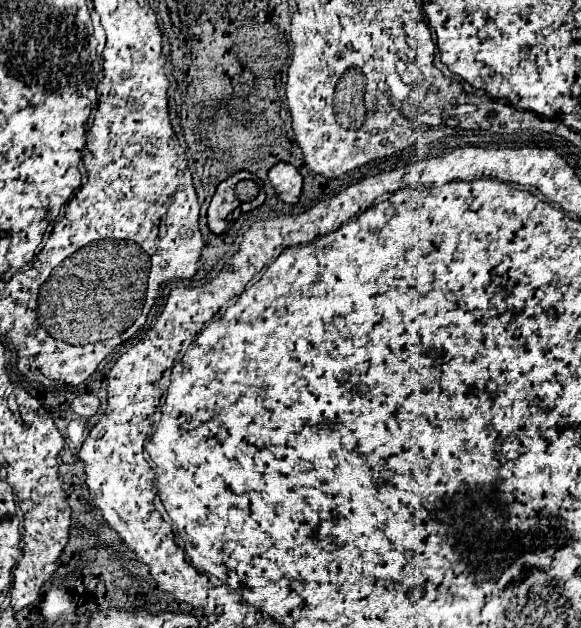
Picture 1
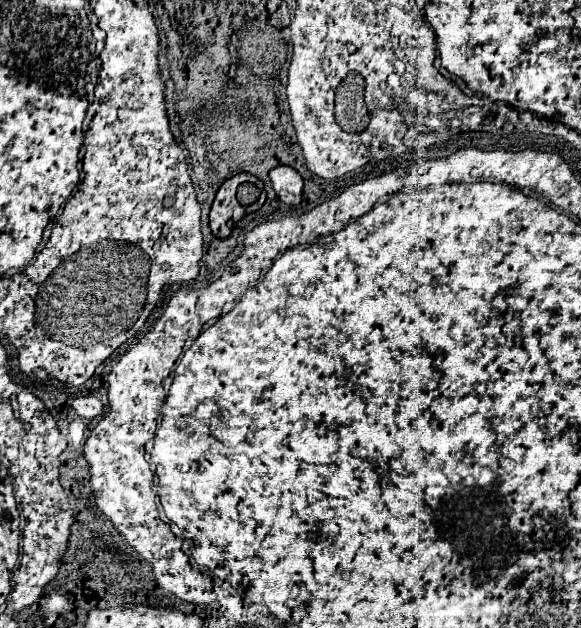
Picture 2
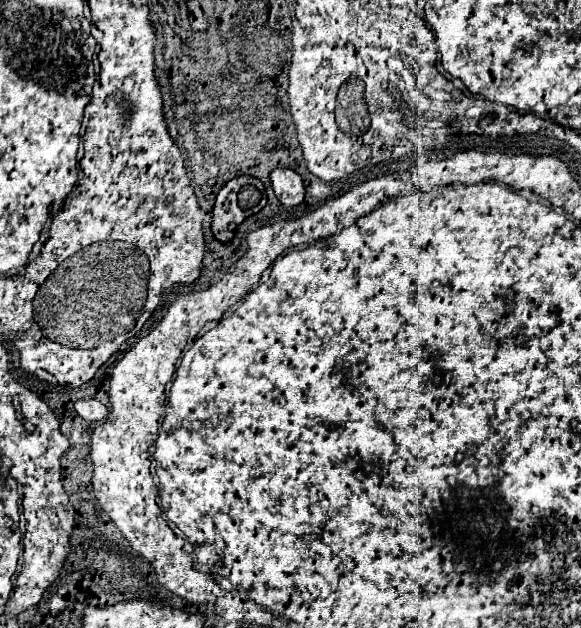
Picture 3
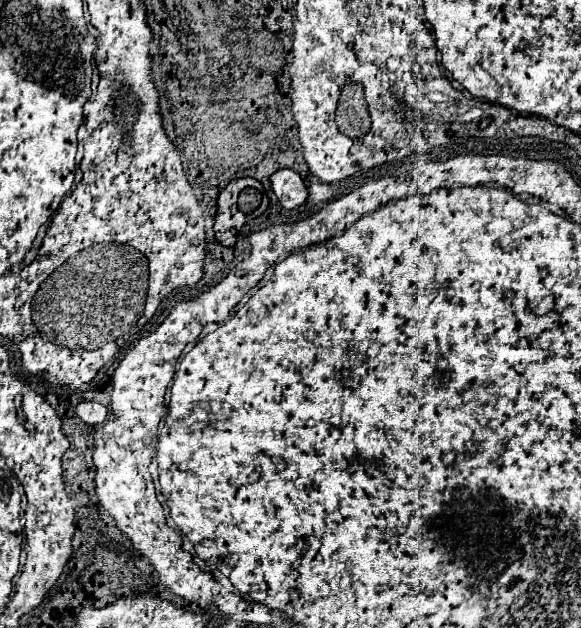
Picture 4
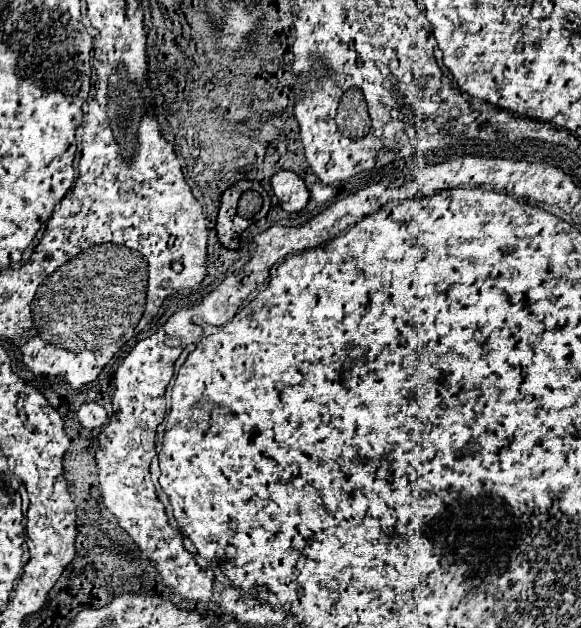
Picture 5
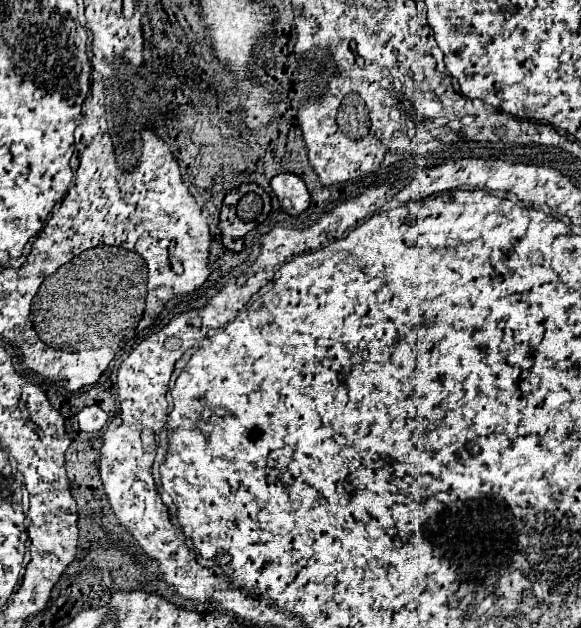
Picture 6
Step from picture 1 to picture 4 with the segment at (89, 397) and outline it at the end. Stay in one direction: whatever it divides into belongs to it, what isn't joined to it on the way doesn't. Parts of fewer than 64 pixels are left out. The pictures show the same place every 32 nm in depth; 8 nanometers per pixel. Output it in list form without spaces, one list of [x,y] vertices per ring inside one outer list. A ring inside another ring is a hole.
[[[80,402],[78,408],[76,408],[76,412],[78,412],[80,420],[86,426],[98,426],[98,424],[102,424],[106,420],[106,414],[108,414],[108,410],[102,404],[98,404],[98,402]]]

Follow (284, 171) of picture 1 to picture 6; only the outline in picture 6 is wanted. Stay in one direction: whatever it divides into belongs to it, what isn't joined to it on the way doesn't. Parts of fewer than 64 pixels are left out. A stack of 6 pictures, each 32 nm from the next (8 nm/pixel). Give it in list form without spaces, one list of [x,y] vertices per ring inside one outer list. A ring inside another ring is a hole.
[[[278,174],[272,180],[272,190],[278,196],[280,208],[290,216],[298,216],[310,206],[310,194],[306,190],[306,184],[294,174]]]

